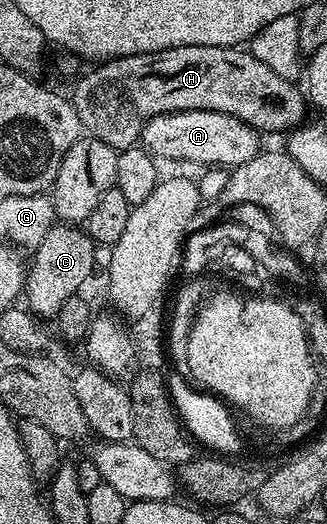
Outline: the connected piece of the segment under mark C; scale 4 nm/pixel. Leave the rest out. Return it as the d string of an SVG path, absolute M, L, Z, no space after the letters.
M57 223L51 231L47 231L47 239L43 239L35 251L37 262L31 265L27 273L27 305L38 318L56 318L67 299L82 292L81 284L93 273L93 249L93 238L76 224Z

